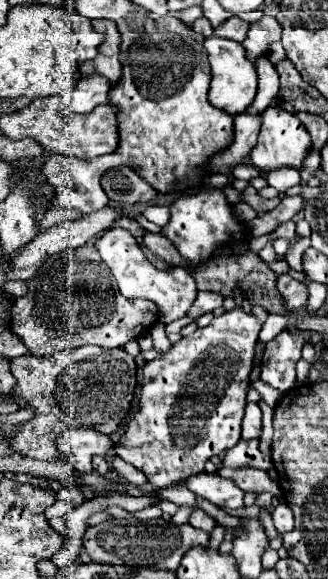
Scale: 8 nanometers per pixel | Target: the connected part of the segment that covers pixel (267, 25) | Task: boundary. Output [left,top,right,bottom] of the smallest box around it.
[242,16,280,62]

